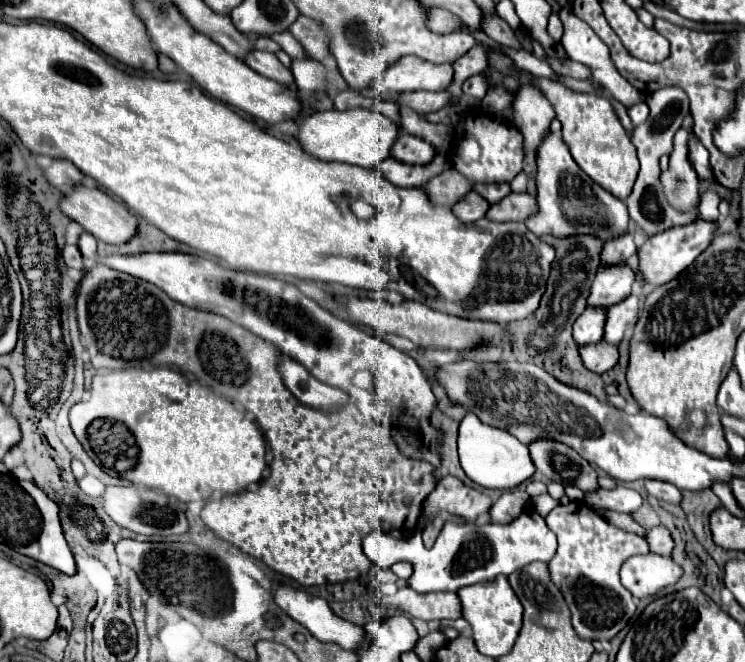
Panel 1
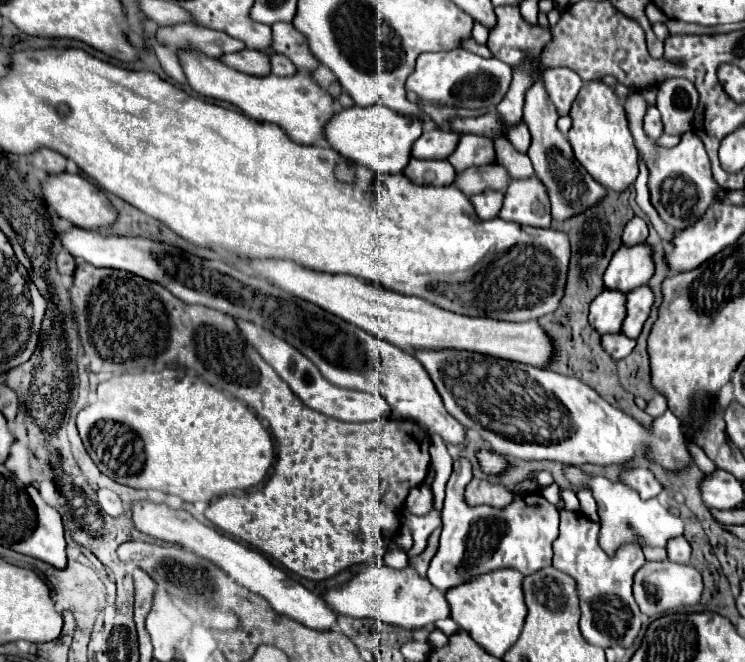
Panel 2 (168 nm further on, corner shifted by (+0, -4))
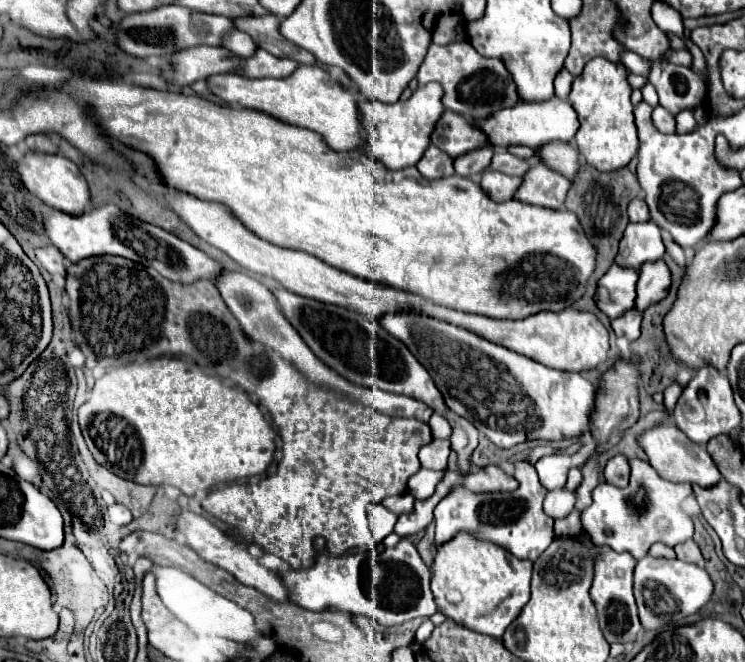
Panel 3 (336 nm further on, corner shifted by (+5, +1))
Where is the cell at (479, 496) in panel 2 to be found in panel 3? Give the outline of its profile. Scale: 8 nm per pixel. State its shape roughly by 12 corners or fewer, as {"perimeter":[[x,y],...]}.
{"perimeter":[[489,465],[467,473],[463,487],[475,493],[515,491],[517,479]]}

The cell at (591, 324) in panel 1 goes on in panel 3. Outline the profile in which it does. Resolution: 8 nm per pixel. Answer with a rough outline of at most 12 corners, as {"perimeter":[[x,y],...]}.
{"perimeter":[[617,263],[597,287],[597,307],[615,319],[635,307],[639,269]]}

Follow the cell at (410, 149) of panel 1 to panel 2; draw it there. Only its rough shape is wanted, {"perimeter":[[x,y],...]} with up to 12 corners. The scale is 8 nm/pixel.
{"perimeter":[[424,128],[412,146],[418,160],[444,160],[456,148],[458,134]]}

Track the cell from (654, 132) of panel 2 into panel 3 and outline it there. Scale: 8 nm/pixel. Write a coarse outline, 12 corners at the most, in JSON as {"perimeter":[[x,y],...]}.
{"perimeter":[[665,107],[653,109],[653,123],[661,133],[675,133],[675,115]]}

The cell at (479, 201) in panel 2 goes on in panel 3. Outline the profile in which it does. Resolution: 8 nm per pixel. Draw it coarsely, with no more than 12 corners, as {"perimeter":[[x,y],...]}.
{"perimeter":[[487,169],[483,191],[495,201],[513,199],[523,177]]}

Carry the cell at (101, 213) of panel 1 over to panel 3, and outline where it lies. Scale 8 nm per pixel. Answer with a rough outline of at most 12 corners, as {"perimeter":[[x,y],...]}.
{"perimeter":[[29,151],[21,183],[43,203],[81,215],[89,187],[61,155]]}

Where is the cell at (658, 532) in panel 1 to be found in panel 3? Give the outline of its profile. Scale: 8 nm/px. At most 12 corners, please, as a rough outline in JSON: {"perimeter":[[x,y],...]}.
{"perimeter":[[693,539],[677,545],[675,553],[683,561],[703,563],[703,555]]}

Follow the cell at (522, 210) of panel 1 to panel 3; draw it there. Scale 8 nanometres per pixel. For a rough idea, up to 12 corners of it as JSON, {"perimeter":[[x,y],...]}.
{"perimeter":[[539,163],[523,177],[515,199],[563,209],[573,183]]}

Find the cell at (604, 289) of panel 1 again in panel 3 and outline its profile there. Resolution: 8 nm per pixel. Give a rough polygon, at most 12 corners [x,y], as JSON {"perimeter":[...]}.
{"perimeter":[[629,223],[615,263],[639,269],[665,255],[655,223]]}

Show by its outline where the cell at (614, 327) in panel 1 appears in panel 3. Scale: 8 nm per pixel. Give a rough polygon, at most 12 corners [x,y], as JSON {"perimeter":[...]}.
{"perimeter":[[663,259],[645,263],[637,281],[635,307],[645,311],[671,285]]}

